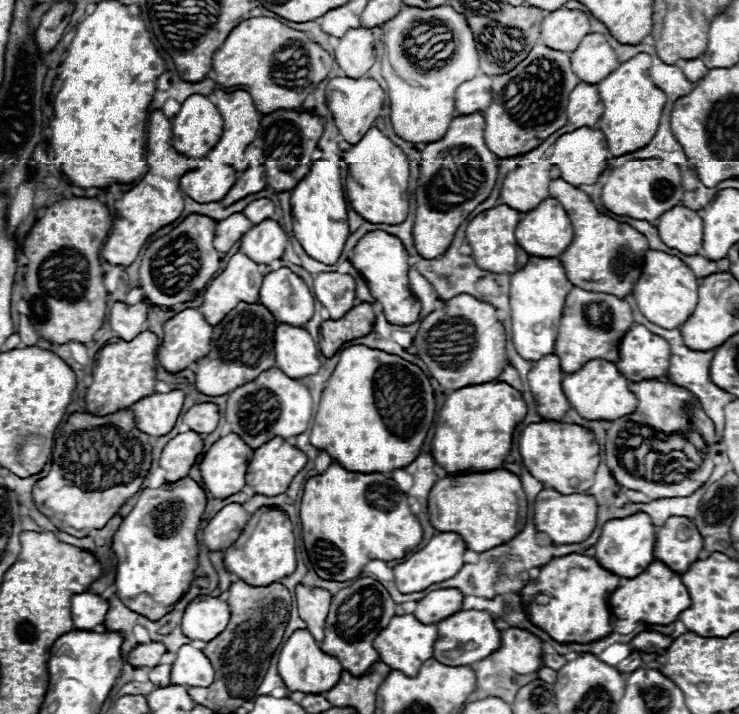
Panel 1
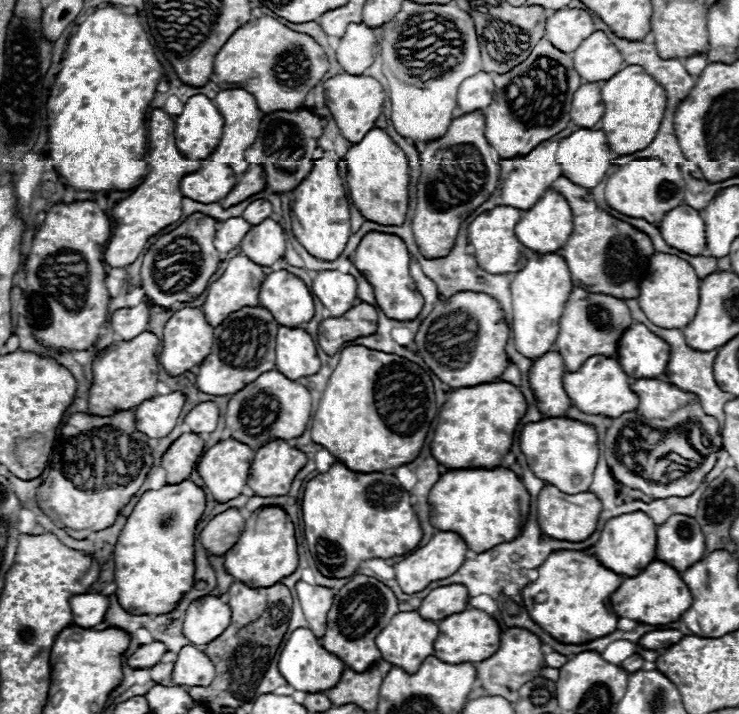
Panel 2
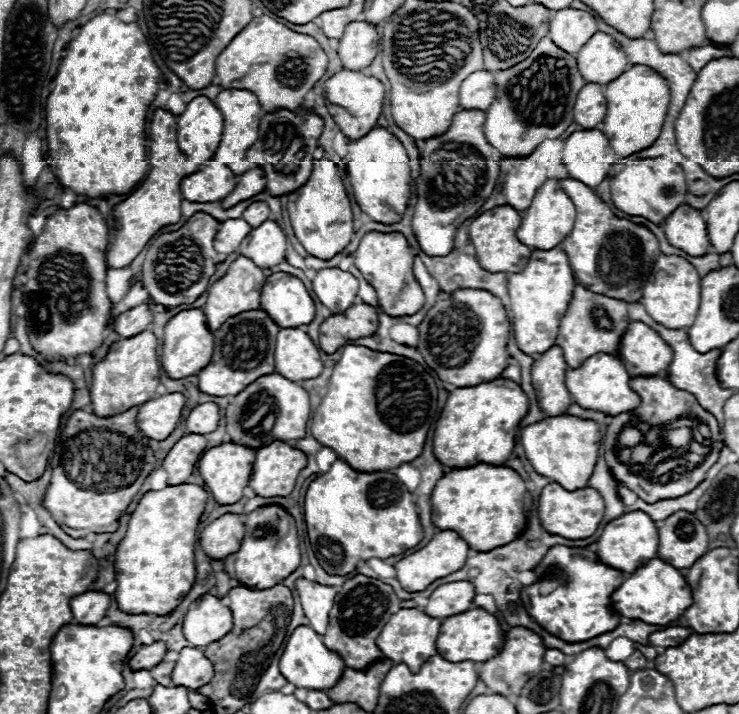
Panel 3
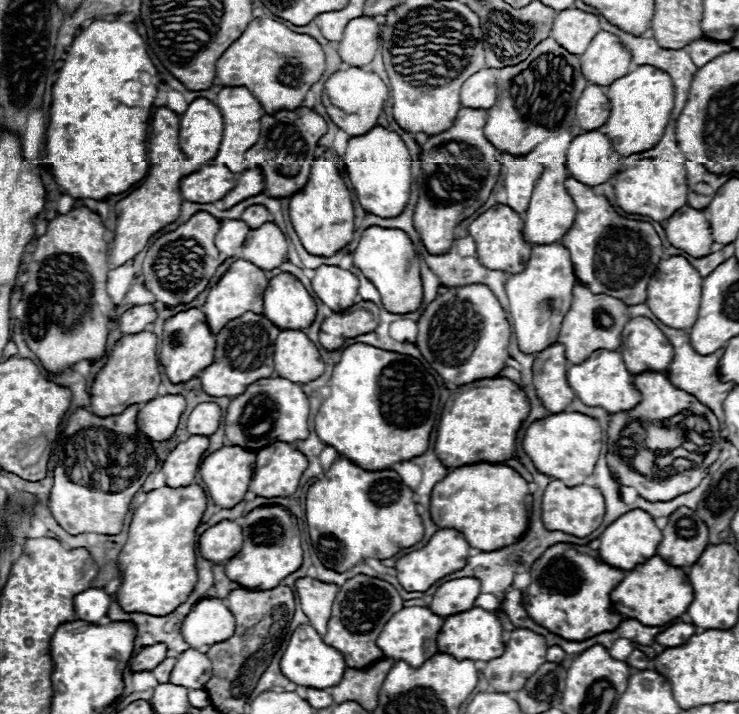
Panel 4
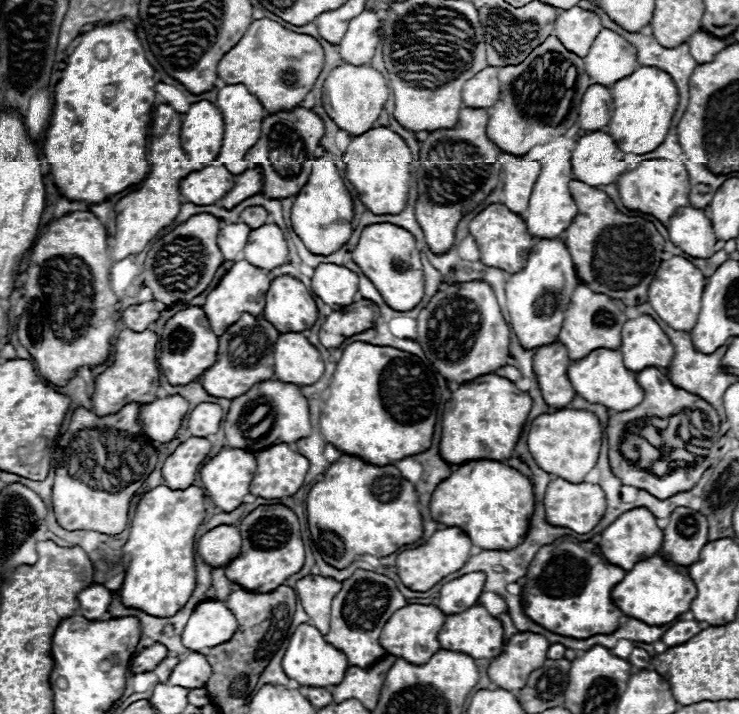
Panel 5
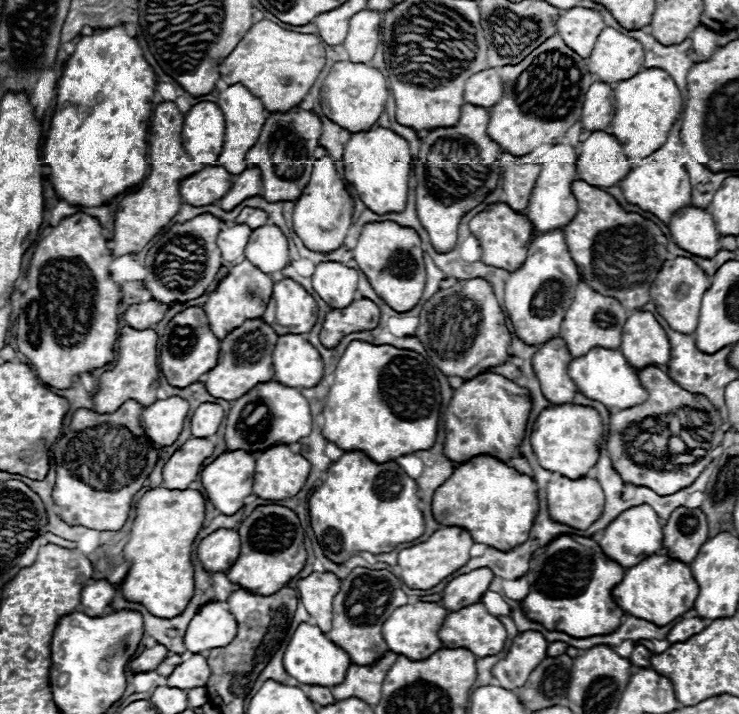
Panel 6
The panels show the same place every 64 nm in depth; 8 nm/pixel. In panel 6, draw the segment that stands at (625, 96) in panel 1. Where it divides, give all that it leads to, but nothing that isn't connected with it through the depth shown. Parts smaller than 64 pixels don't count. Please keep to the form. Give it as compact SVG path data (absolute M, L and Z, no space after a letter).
M646 68L636 76L618 82L614 88L614 98L614 120L606 128L606 132L614 134L622 142L626 156L634 158L646 158L654 154L654 150L658 150L658 146L666 142L674 122L682 112L682 94L672 76L660 68Z

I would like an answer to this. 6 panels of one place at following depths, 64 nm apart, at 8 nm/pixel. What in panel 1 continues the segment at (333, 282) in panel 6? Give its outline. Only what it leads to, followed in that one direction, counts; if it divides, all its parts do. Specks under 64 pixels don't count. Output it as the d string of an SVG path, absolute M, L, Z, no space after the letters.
M320 272L314 278L312 286L314 298L328 308L330 318L342 318L350 308L354 308L356 298L356 282L348 274L340 272Z

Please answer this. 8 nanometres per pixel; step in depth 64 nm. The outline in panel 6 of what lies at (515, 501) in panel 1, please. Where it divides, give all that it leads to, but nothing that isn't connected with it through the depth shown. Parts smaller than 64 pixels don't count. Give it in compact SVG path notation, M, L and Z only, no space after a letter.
M476 456L460 464L434 492L432 512L442 526L466 528L478 544L512 550L526 542L538 514L538 484L494 456Z

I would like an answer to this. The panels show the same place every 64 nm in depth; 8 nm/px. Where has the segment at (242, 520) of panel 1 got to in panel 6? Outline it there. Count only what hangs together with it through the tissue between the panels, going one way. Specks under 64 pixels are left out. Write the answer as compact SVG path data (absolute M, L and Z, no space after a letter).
M216 530L198 546L198 560L208 572L226 572L240 554L240 538L236 530Z

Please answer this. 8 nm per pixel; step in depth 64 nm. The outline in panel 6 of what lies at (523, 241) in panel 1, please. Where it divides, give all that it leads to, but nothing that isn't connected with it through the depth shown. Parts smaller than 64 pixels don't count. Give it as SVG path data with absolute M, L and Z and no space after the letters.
M556 144L548 154L542 156L540 164L542 164L542 172L532 190L526 216L530 218L536 232L564 228L566 222L570 222L570 218L574 218L574 214L578 212L578 202L570 190L572 182L578 176L576 174L576 150L570 144Z

